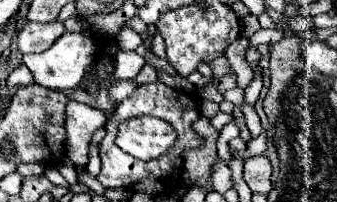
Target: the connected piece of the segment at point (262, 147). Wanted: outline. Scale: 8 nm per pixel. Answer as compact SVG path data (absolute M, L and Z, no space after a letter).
M263 132L257 137L252 139L245 150L234 152L233 156L236 158L247 159L256 155L261 155L266 150L267 134Z

